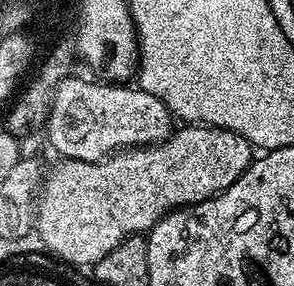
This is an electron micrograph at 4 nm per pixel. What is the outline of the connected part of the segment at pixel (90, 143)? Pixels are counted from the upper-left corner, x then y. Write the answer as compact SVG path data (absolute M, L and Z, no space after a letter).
M70 76L61 80L52 96L45 133L63 158L82 162L101 162L121 150L153 146L173 132L173 115L157 96L135 84L112 84L106 80L86 82Z

